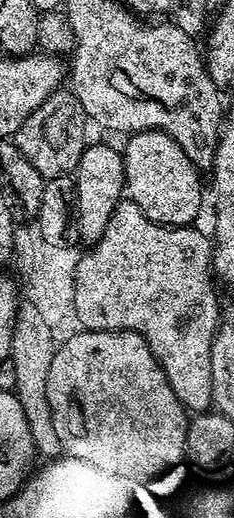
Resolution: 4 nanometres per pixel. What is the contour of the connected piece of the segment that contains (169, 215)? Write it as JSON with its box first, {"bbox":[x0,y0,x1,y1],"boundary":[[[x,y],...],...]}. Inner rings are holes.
{"bbox":[122,131,201,227],"boundary":[[[138,131],[127,136],[128,144],[122,147],[124,157],[124,186],[131,202],[146,213],[150,221],[163,227],[187,227],[195,224],[200,215],[200,175],[201,172],[186,157],[182,145],[174,141],[164,131]]]}

